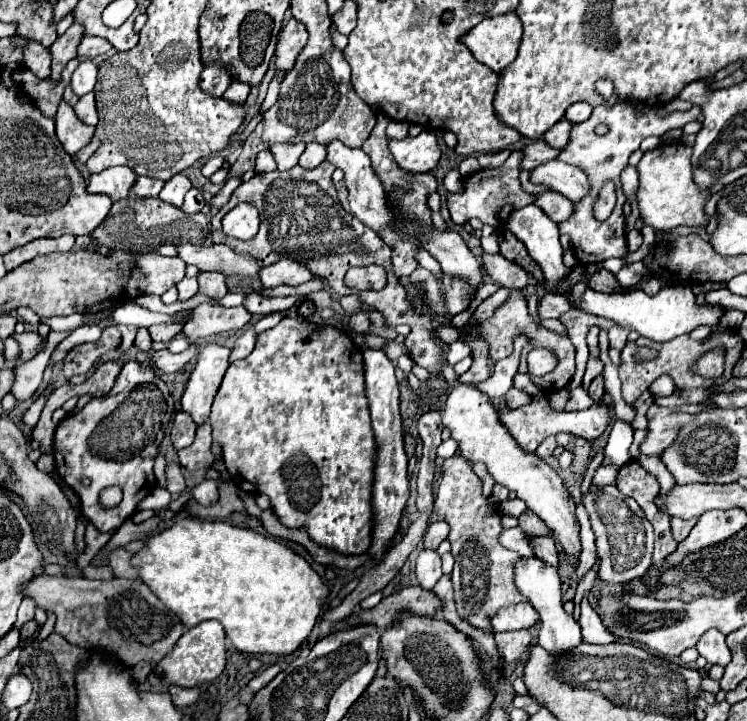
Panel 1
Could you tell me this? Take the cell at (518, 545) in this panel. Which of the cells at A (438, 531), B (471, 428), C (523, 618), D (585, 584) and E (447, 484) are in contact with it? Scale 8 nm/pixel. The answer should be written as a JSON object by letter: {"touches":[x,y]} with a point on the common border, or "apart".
{"A":"apart","B":"apart","C":"apart","D":"apart","E":{"touches":[507,547]}}

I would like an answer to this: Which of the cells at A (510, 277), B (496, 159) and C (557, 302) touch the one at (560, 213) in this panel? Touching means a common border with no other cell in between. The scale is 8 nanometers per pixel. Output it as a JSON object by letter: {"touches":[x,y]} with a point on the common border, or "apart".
{"A":"apart","B":"apart","C":"apart"}

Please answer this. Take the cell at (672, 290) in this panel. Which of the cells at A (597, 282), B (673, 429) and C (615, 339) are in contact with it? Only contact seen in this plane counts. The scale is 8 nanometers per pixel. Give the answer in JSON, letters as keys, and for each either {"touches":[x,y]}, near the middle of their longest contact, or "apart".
{"A":{"touches":[603,292]},"B":"apart","C":{"touches":[625,326]}}

